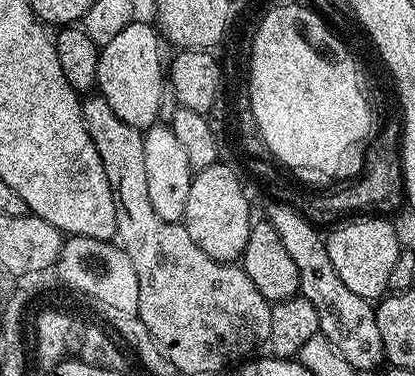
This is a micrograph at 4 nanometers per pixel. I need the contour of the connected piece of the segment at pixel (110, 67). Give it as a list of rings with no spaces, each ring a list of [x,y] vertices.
[[[140,22],[126,25],[122,33],[100,47],[96,87],[98,94],[110,101],[110,109],[114,109],[114,113],[118,113],[126,125],[147,129],[159,117],[162,89],[166,82],[166,63],[160,60],[161,32],[151,22]]]

